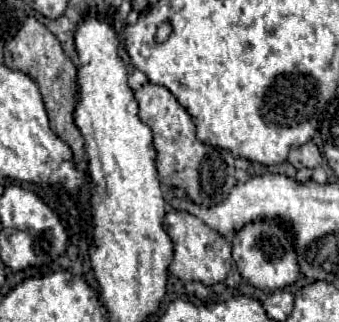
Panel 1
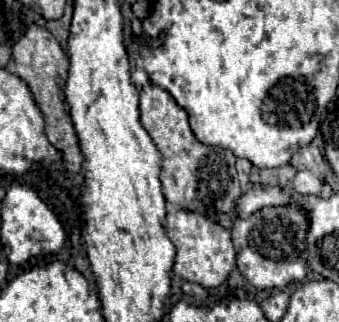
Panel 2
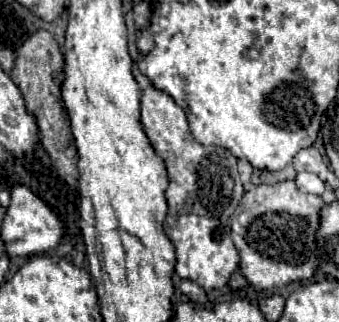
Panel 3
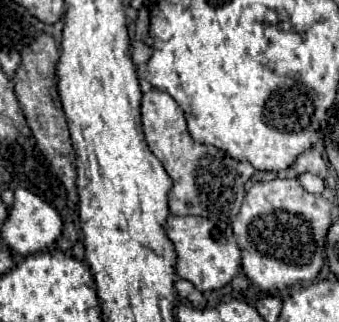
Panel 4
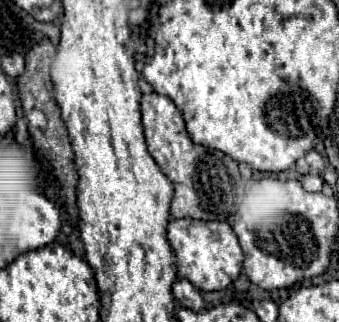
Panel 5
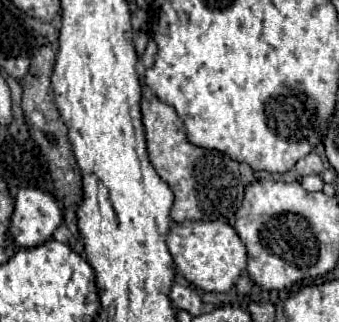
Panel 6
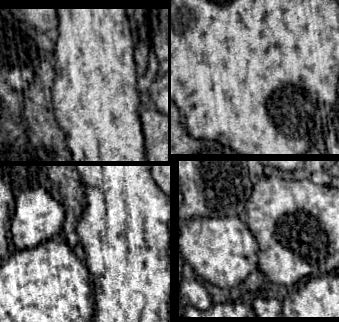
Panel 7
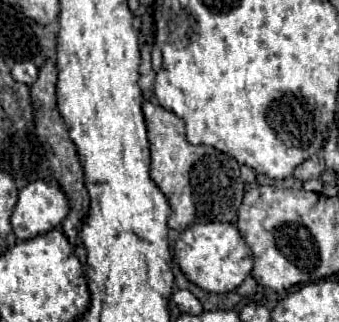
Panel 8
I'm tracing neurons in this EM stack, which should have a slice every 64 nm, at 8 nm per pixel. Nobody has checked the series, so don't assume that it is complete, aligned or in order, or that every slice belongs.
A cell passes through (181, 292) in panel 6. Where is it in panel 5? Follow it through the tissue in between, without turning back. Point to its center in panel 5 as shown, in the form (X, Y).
(185, 293)

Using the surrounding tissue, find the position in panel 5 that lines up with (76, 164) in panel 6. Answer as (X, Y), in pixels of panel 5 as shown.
(76, 164)

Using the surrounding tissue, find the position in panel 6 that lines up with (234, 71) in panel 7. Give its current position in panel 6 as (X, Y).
(233, 78)

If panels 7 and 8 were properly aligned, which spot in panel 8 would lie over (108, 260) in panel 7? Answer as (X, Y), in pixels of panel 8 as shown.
(108, 255)

